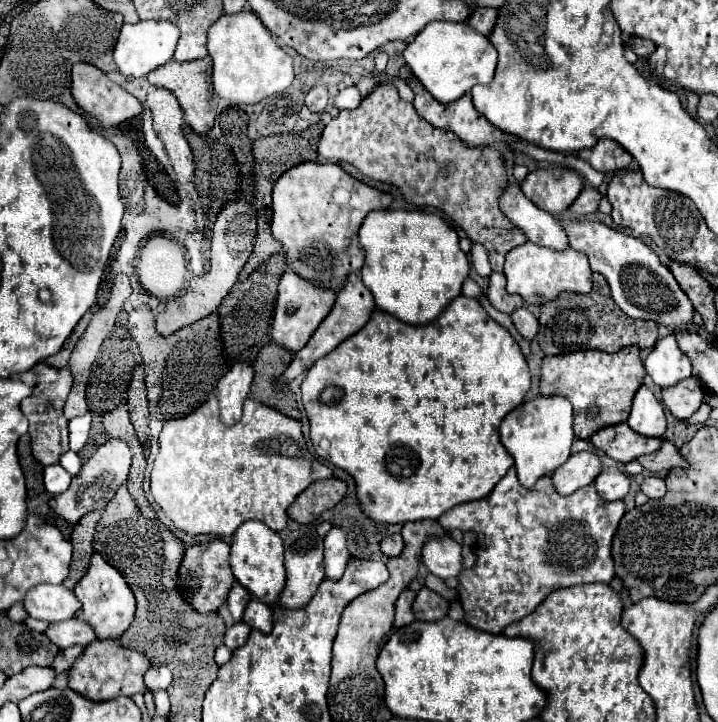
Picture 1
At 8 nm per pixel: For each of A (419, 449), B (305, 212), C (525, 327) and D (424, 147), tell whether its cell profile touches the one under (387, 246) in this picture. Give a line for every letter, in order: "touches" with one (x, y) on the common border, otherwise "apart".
A: touches (416, 324)
B: touches (358, 235)
C: apart
D: touches (451, 222)

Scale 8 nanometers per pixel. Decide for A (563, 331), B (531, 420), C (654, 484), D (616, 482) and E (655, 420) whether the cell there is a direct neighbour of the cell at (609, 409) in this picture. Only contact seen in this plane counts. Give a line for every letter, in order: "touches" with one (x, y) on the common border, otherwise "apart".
A: touches (593, 349)
B: touches (571, 407)
C: apart
D: apart
E: touches (632, 401)

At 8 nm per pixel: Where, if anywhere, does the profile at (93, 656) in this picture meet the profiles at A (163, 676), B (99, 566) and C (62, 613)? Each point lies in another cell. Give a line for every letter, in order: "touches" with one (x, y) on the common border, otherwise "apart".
A: touches (143, 679)
B: touches (107, 639)
C: apart

